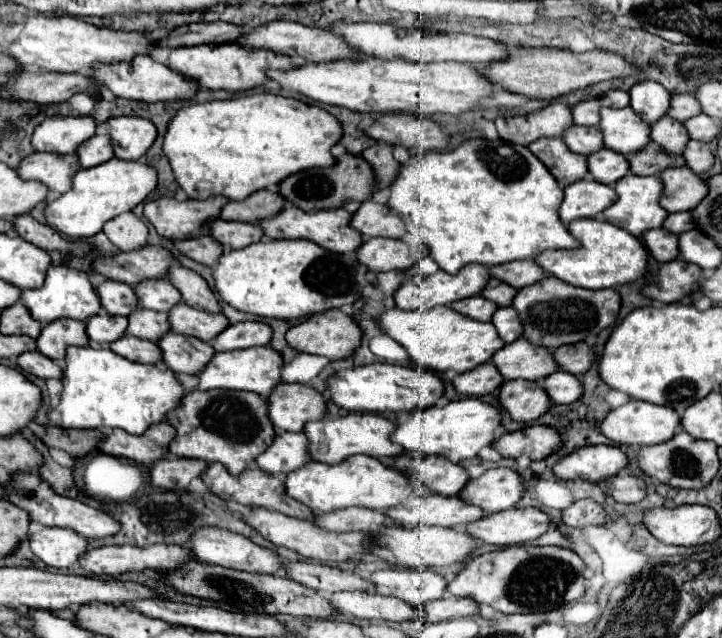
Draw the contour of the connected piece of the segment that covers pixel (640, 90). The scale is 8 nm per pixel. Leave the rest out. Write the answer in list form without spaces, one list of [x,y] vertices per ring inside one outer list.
[[[652,80],[636,82],[628,90],[628,94],[630,94],[630,108],[646,124],[656,122],[660,116],[666,114],[668,106],[670,106],[670,92]]]

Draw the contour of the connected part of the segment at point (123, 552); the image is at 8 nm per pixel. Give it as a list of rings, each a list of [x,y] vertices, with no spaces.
[[[150,544],[144,548],[138,546],[100,546],[100,548],[90,548],[82,554],[78,560],[78,566],[84,568],[86,572],[94,576],[118,576],[122,572],[132,572],[132,570],[172,570],[174,566],[180,566],[182,562],[188,562],[188,548],[182,546],[166,546],[166,544]]]

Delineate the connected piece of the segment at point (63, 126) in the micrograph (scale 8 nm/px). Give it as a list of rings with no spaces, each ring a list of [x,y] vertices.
[[[52,116],[36,126],[32,148],[36,152],[74,154],[76,146],[94,136],[96,124],[92,116]]]

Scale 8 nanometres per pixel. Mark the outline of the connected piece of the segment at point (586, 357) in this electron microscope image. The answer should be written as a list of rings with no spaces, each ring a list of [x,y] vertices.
[[[584,342],[562,346],[562,348],[554,350],[552,356],[554,356],[554,362],[558,364],[560,370],[570,372],[570,374],[576,374],[576,376],[578,374],[584,374],[590,368],[592,360],[594,360],[592,350]]]

